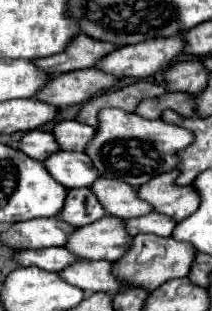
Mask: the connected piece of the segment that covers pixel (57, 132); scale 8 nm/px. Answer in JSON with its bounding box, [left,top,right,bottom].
[53,121,93,151]

